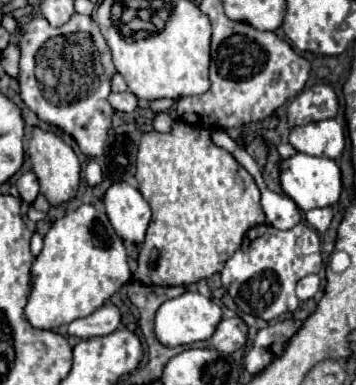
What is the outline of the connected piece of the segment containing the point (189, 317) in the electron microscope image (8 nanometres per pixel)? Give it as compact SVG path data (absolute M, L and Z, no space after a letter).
M185 292L179 298L167 300L159 306L155 314L155 336L165 346L193 344L207 340L215 332L219 322L221 322L221 308L211 298L205 298L199 292Z

